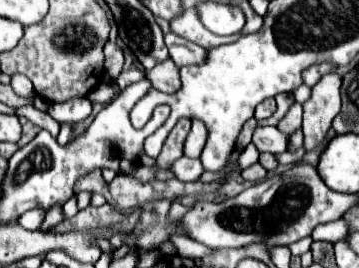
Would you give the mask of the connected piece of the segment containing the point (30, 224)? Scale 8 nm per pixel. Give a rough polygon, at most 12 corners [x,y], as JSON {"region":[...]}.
{"region":[[43,210],[25,212],[19,224],[27,230],[39,230]]}

